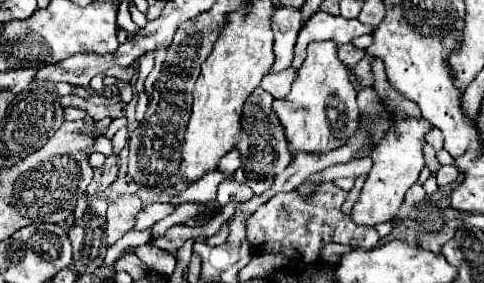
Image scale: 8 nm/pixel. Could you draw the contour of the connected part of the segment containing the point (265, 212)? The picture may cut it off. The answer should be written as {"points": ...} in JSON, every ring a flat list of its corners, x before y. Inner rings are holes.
{"points":[[323,181,315,187,313,193,301,195,297,189,289,193,273,195,251,219,247,219,247,241,257,251,279,253,291,263,317,263,319,253,329,243,341,243,361,249,373,249,379,241,379,235,373,227,355,225,349,215,341,213,341,205,347,193,339,189,333,181]]}

